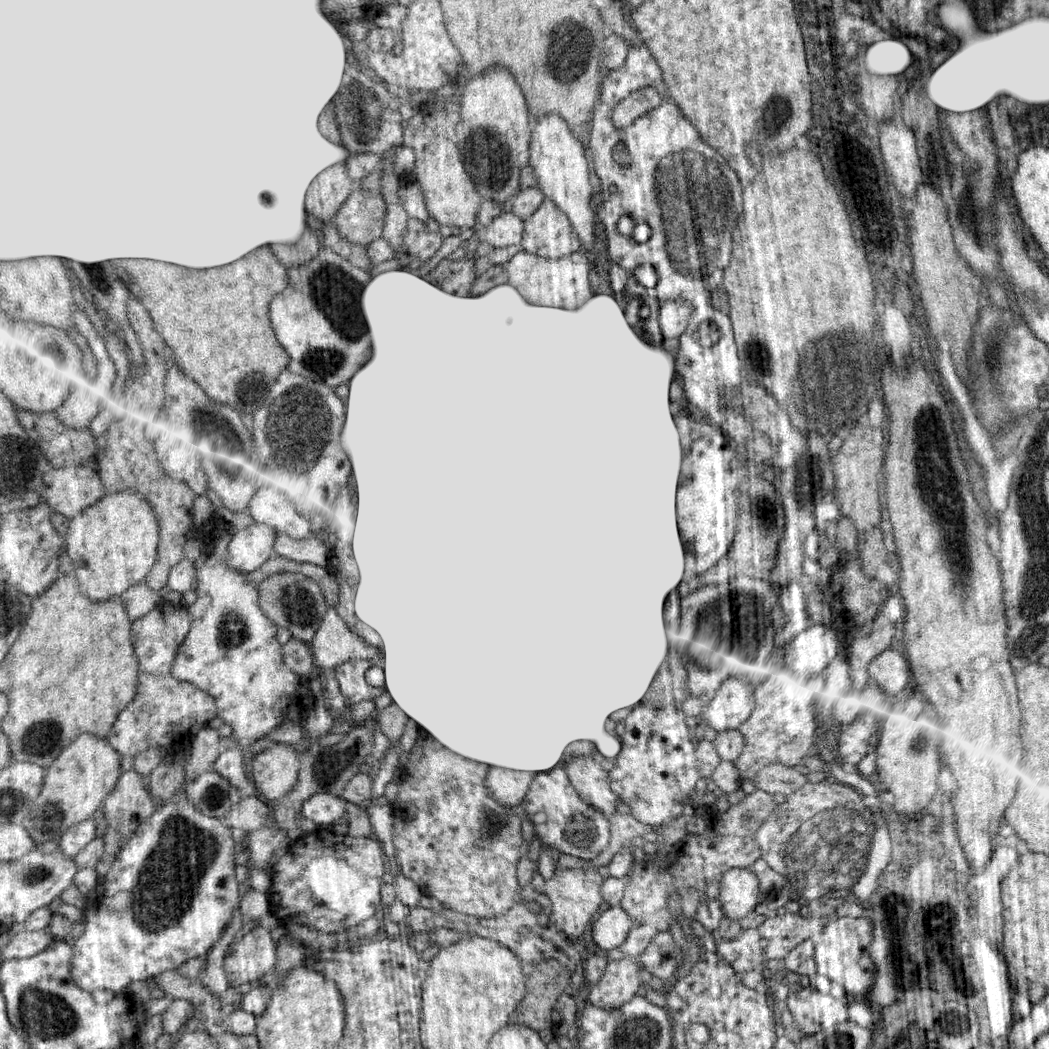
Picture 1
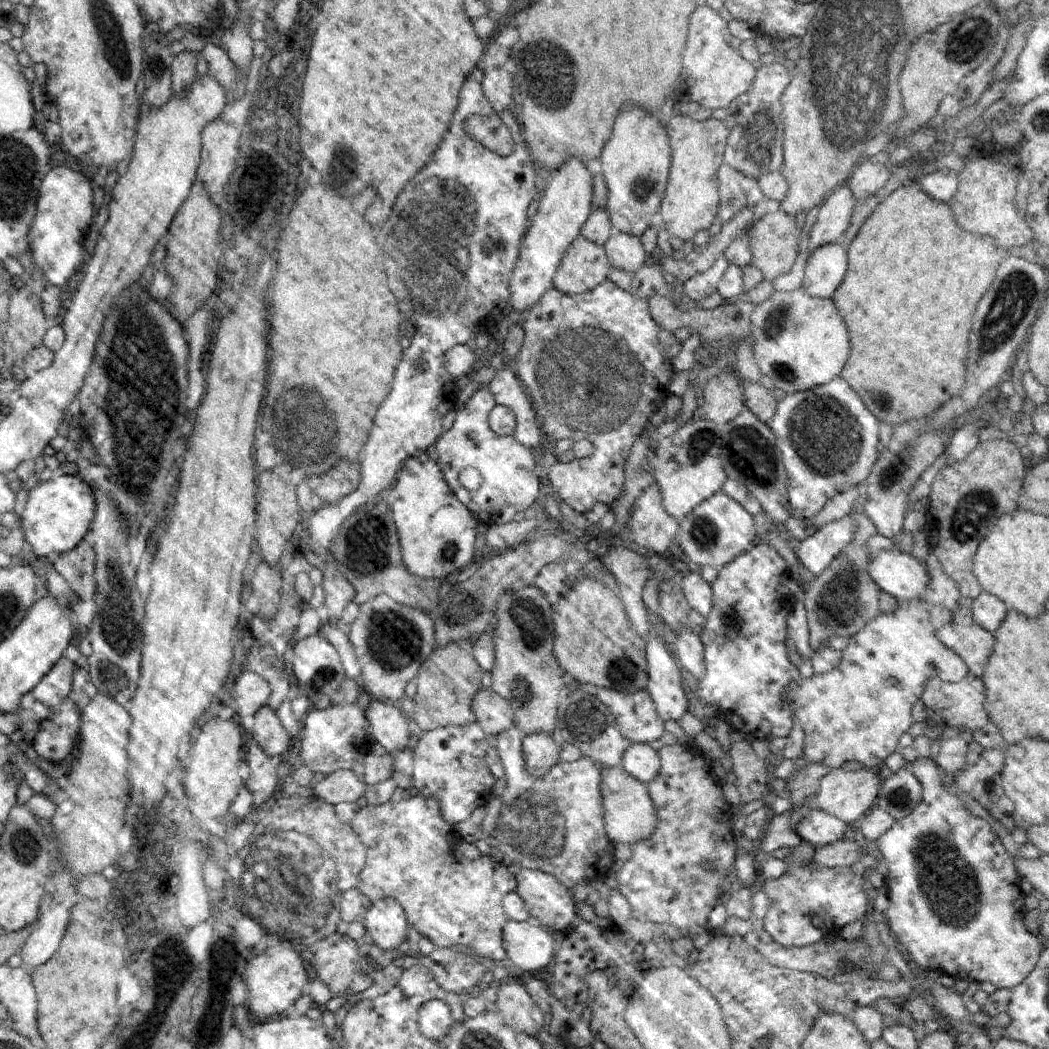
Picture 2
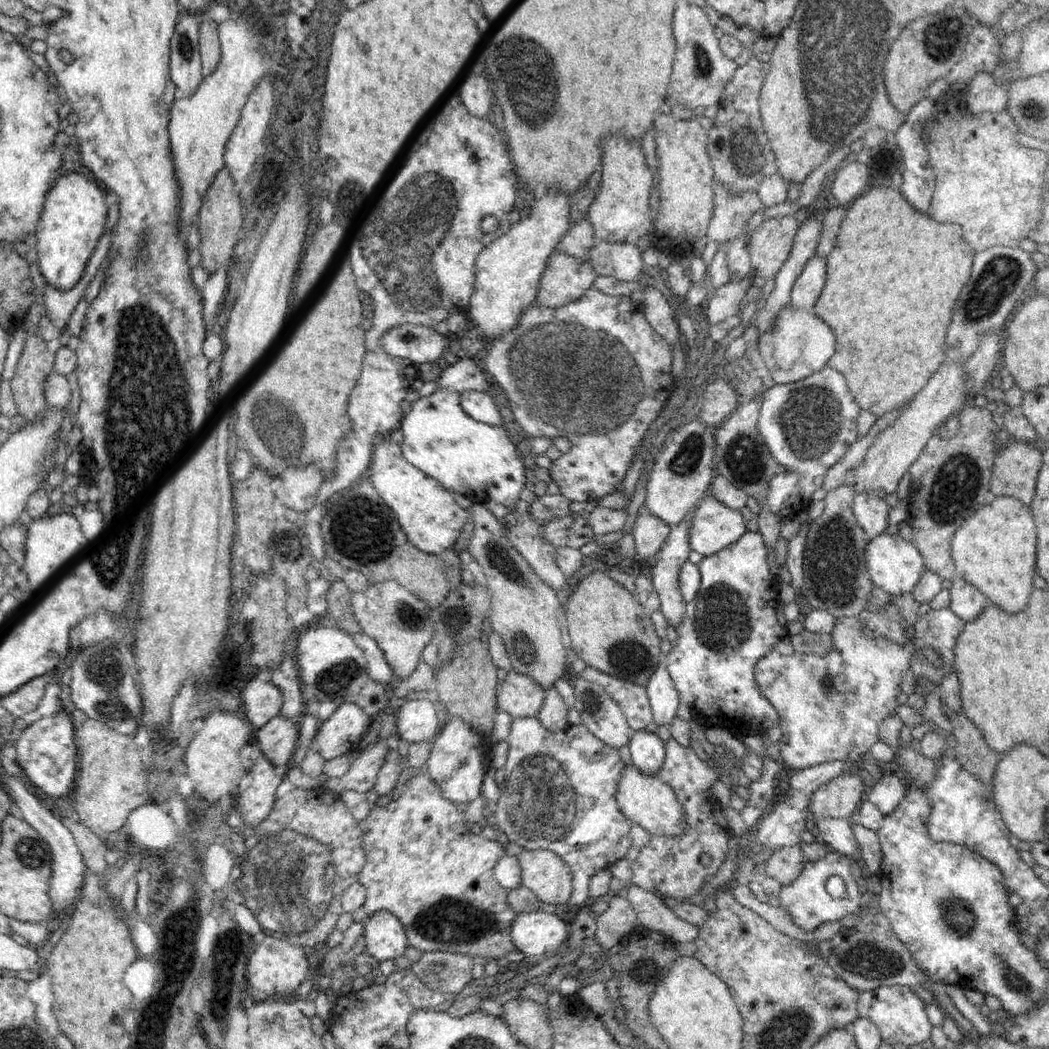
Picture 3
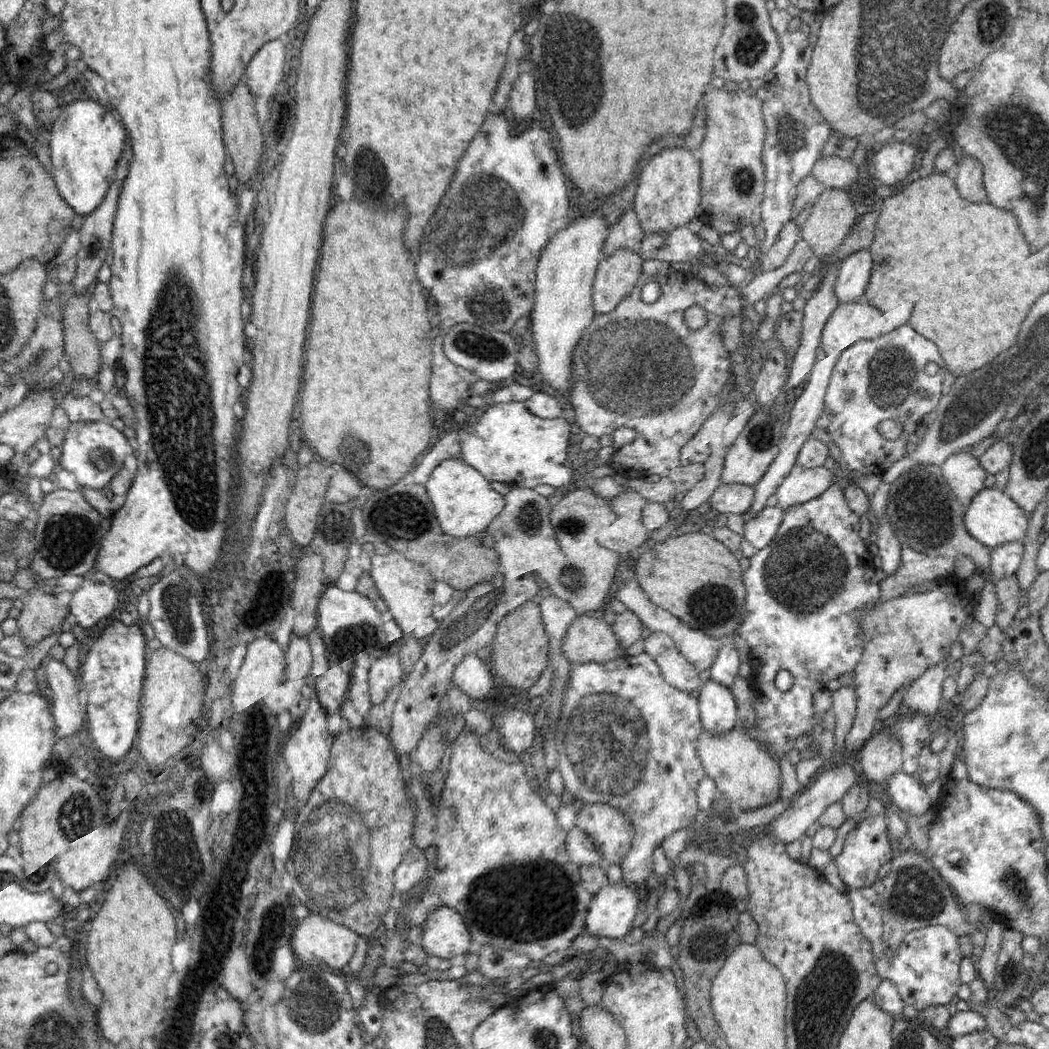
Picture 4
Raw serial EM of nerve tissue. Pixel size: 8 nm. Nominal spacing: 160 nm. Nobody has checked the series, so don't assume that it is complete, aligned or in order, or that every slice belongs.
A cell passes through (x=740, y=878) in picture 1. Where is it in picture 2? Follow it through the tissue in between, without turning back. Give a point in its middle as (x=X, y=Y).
(x=386, y=923)

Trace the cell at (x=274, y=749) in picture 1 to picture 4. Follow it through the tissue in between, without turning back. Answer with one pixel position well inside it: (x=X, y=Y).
(x=881, y=756)

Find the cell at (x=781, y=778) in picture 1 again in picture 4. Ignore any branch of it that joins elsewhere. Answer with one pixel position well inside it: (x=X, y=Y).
(x=471, y=627)

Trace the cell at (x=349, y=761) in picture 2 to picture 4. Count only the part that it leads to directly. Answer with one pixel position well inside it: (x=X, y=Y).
(x=386, y=674)

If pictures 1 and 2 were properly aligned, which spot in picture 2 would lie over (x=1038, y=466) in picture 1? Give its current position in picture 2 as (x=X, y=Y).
(x=105, y=489)

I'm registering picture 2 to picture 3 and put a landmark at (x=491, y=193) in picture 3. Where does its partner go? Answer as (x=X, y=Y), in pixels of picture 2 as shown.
(x=513, y=204)

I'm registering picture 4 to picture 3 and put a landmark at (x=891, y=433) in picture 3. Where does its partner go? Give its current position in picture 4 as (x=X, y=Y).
(x=977, y=386)

